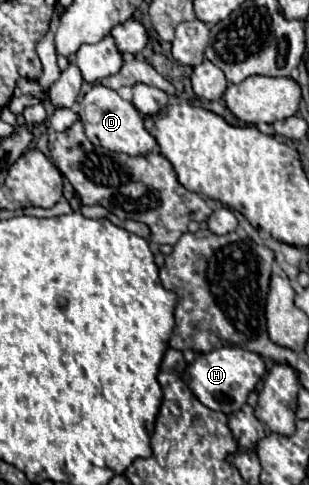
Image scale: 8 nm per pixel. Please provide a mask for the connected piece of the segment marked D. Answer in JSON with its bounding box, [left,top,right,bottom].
[80,85,158,157]

